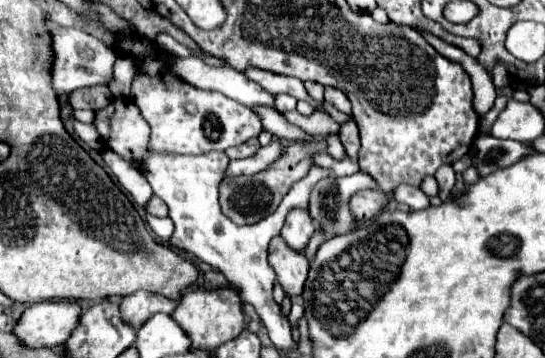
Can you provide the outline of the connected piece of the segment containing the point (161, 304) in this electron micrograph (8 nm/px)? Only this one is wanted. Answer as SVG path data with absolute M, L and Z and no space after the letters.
M135 292L131 296L125 296L119 304L121 308L121 318L127 324L133 324L133 328L139 328L147 318L151 318L157 312L165 312L171 314L175 310L175 302L159 296L159 294L151 294L151 292Z

